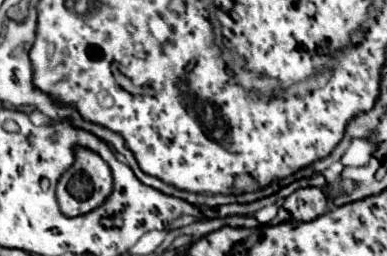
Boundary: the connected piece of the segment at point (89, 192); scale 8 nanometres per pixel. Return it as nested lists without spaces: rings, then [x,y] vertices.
[[[76,147],[76,151],[78,153],[76,153],[74,165],[60,177],[58,187],[56,187],[58,205],[60,205],[60,211],[66,217],[80,217],[80,215],[86,215],[86,213],[94,211],[112,193],[112,173],[110,173],[110,167],[106,165],[106,161],[98,153],[94,153],[90,149]]]

